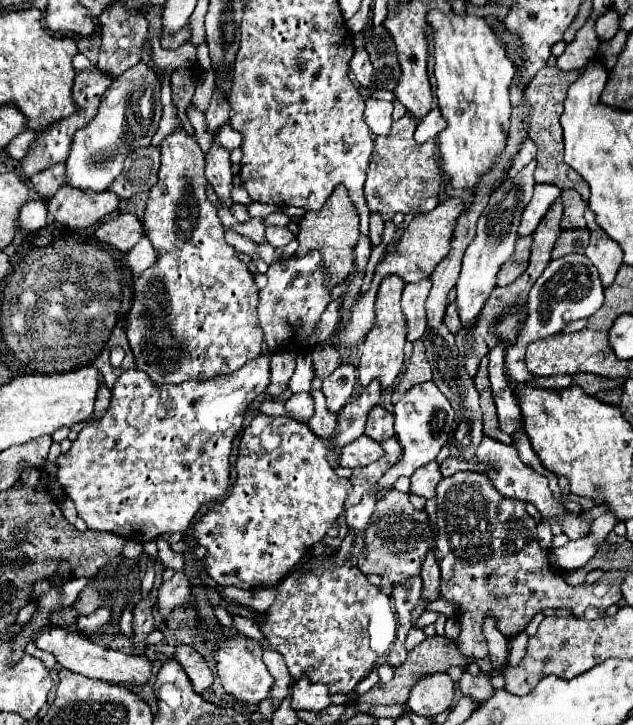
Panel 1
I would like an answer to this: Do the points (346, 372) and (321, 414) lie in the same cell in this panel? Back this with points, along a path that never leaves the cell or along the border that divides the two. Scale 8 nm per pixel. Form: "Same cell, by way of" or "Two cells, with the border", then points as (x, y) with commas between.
Two cells, with the border (321, 389), (326, 399), (327, 409), (331, 413), (337, 414)

